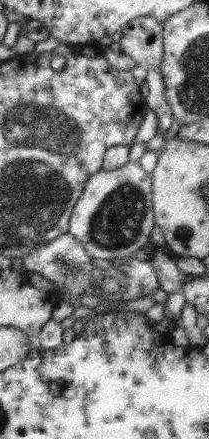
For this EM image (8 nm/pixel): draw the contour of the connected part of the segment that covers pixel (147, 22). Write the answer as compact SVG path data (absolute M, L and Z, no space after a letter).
M151 16L132 19L122 31L121 51L145 69L162 71L164 24Z

